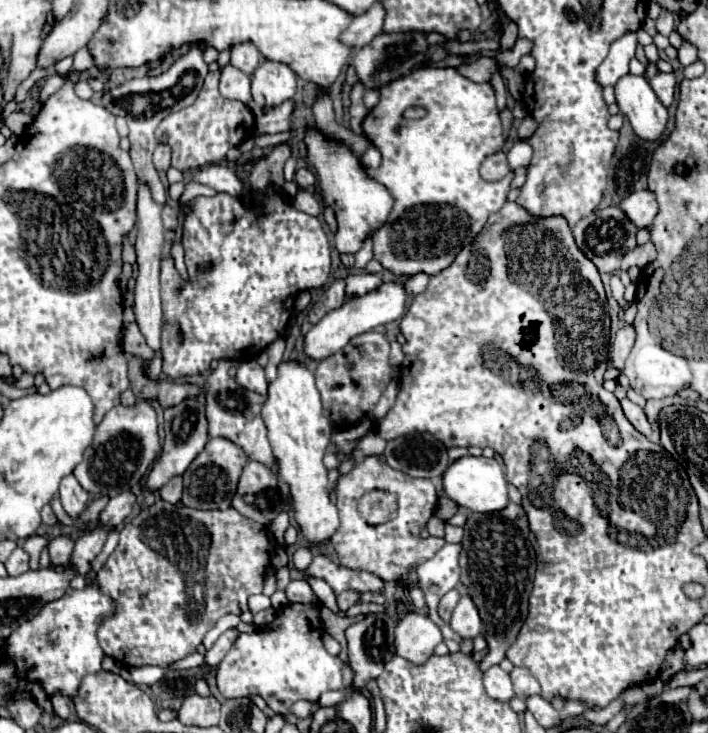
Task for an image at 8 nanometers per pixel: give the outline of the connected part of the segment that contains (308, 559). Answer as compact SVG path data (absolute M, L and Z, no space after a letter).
M311 546L298 549L293 555L294 568L304 571L308 568L313 560Z

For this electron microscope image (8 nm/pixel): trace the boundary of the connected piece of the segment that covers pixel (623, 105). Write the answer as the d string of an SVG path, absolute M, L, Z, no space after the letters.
M624 75L616 83L616 105L628 117L640 139L656 141L666 131L668 111L648 85L646 77Z

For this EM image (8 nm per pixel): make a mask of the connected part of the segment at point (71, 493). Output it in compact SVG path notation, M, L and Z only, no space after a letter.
M68 475L60 483L60 501L64 511L70 517L78 517L88 503L88 493L82 489L82 485L76 481L74 475Z

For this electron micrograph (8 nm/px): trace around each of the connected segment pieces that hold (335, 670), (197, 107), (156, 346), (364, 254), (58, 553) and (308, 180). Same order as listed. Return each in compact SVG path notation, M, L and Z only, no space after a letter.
M290 603L272 621L272 625L276 625L276 627L262 627L250 635L242 633L236 639L236 643L232 645L232 649L228 651L228 655L224 657L224 661L218 665L216 681L218 681L220 695L224 699L236 699L236 693L258 693L274 713L286 715L294 701L306 699L310 703L318 703L318 699L324 691L342 689L344 687L342 661L338 657L332 657L330 653L326 653L326 649L322 645L324 629L320 625L320 619L314 619L314 617L320 617L318 605Z
M220 71L208 73L200 97L194 101L194 105L164 117L156 127L156 141L172 147L172 165L180 171L200 169L204 165L210 165L212 161L220 161L228 153L228 149L240 145L252 135L252 111L240 101L222 99L222 95L218 93L218 79Z
M140 183L138 185L138 237L136 237L136 257L138 257L138 277L134 287L134 315L136 323L140 327L140 333L144 335L148 347L156 353L154 359L146 361L144 367L148 367L148 375L152 379L158 379L162 369L162 353L160 353L160 333L162 333L162 301L160 301L160 259L162 259L162 245L164 245L164 227L160 219L162 207L152 199L150 189Z
M368 235L368 237L364 239L364 247L356 253L356 267L362 269L370 259L372 259L372 237Z
M68 535L54 537L50 541L50 561L56 563L56 565L68 565L72 549L74 549L74 539L72 537L68 537Z
M302 167L302 169L298 169L298 171L296 171L296 177L294 177L294 181L296 181L296 183L302 187L302 189L306 189L306 187L314 185L314 181L316 181L316 175L314 175L310 169Z

